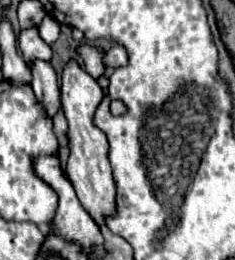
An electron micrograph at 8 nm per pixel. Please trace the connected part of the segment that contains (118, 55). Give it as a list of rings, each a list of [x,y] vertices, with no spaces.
[[[112,46],[110,50],[104,52],[104,66],[120,68],[120,66],[126,66],[126,64],[128,64],[128,54],[126,54],[124,46]]]

